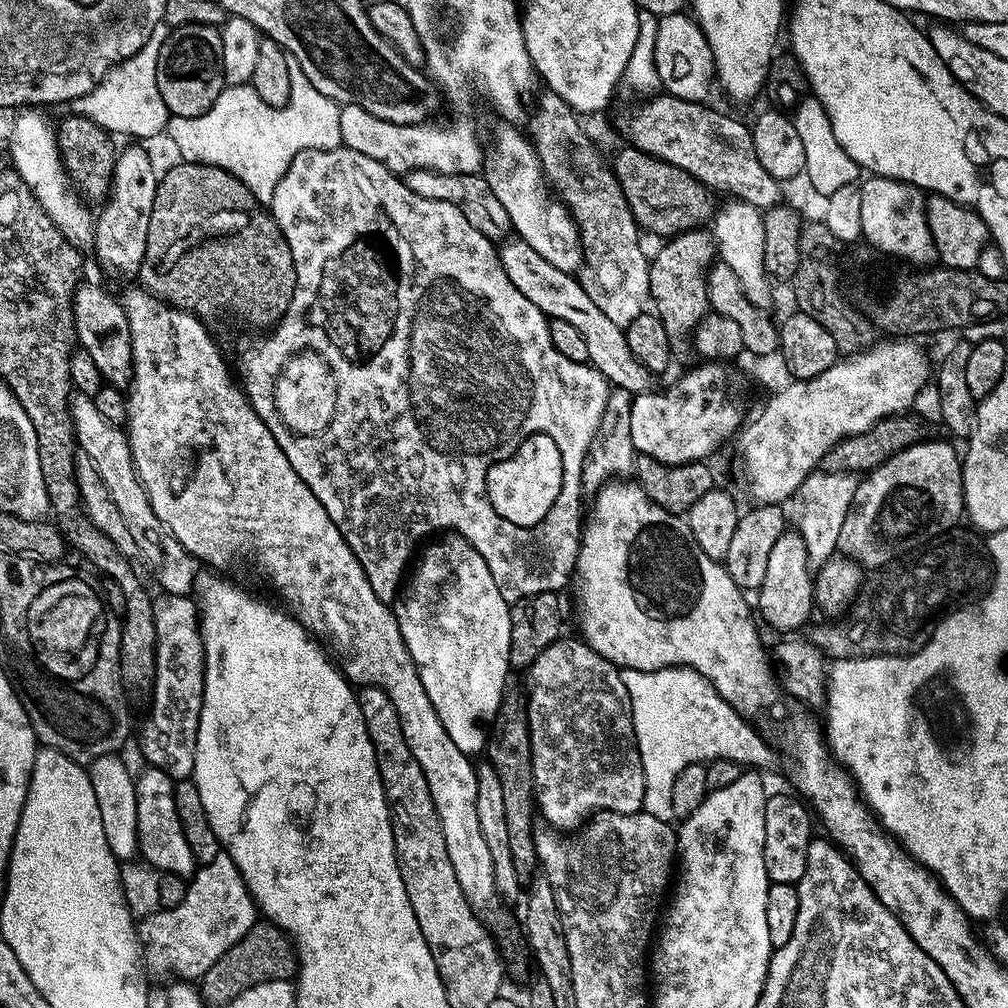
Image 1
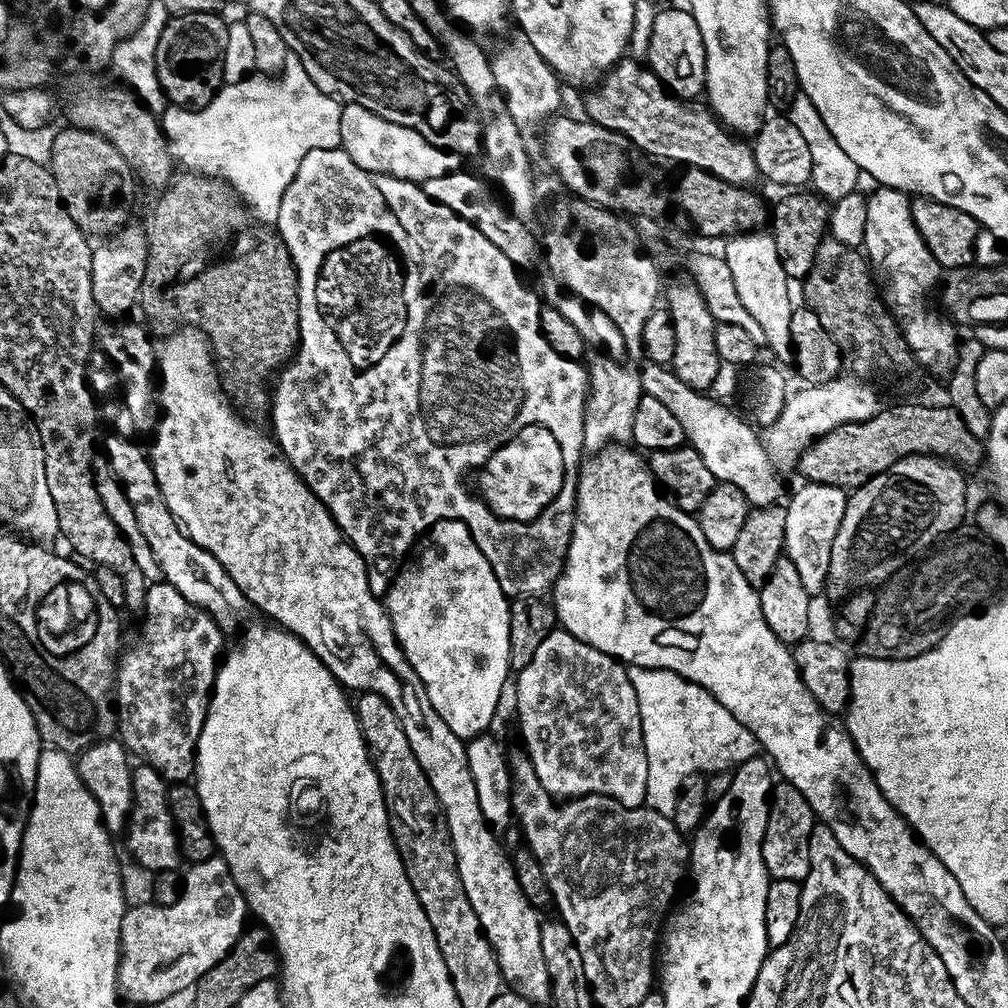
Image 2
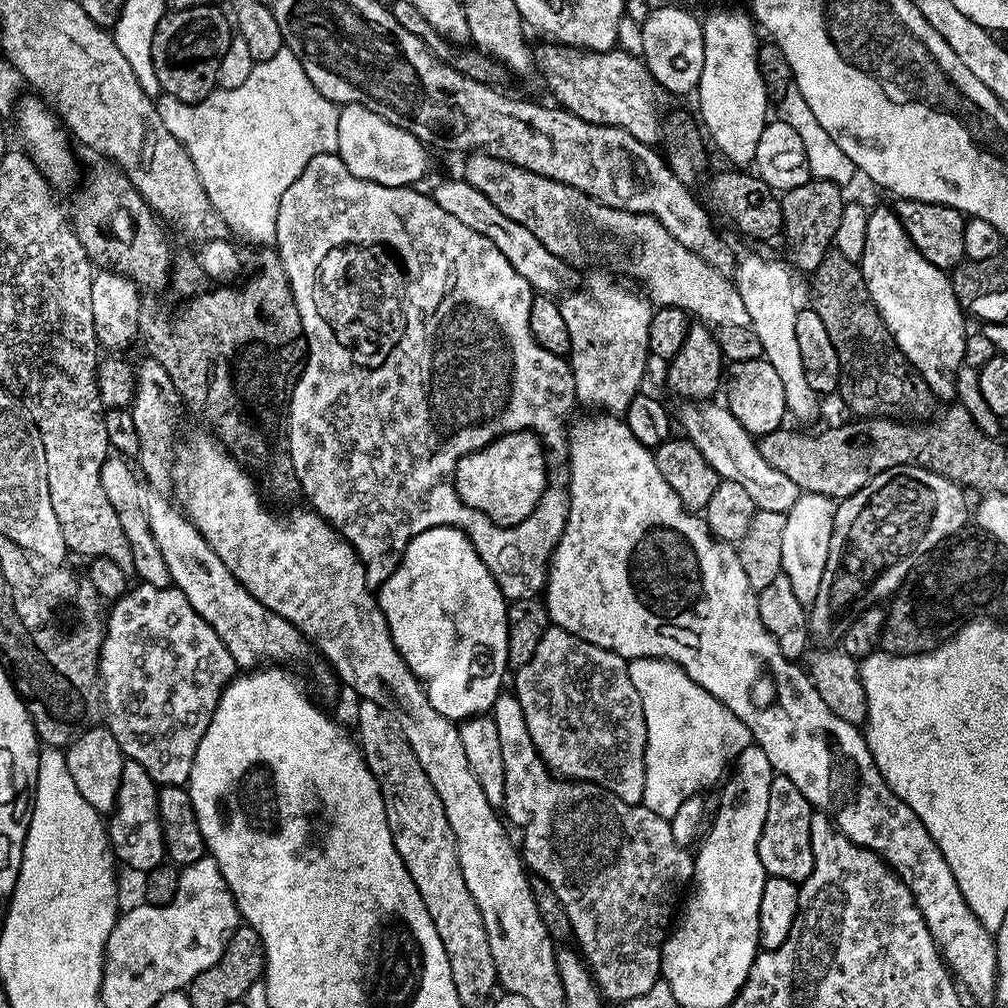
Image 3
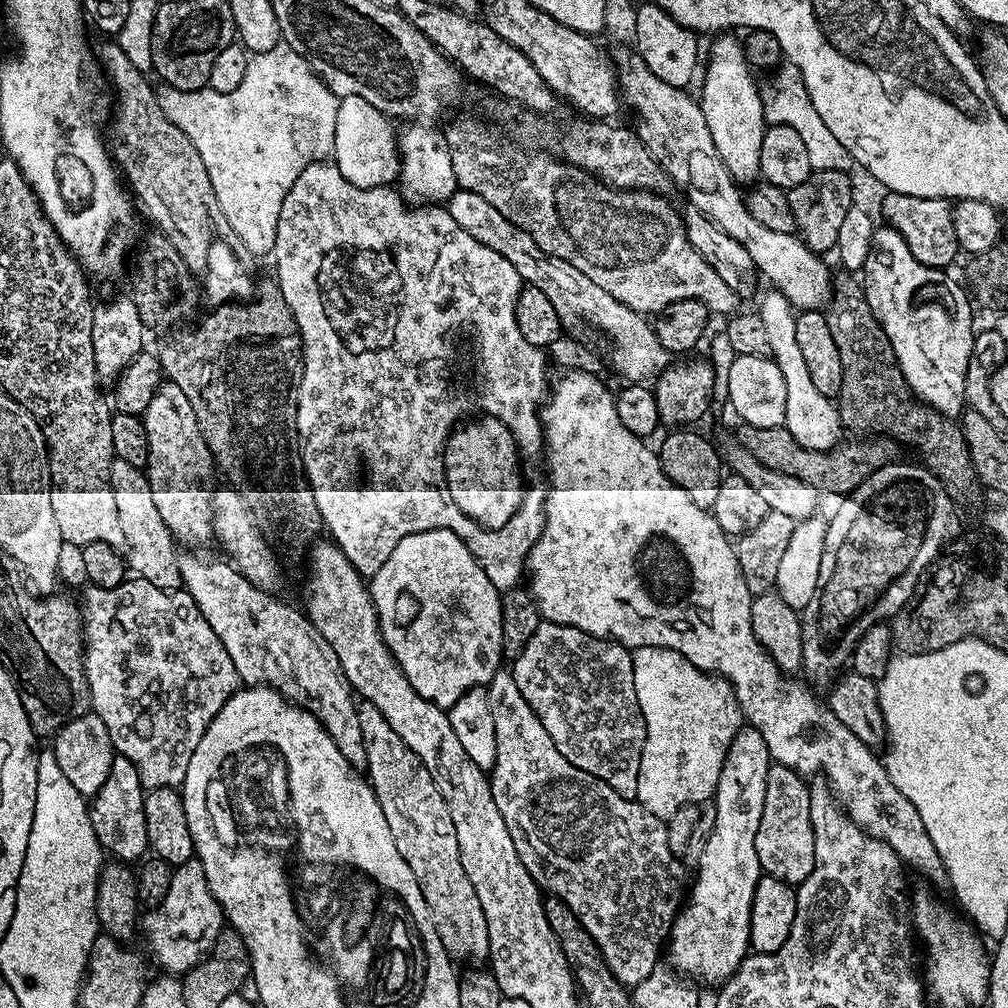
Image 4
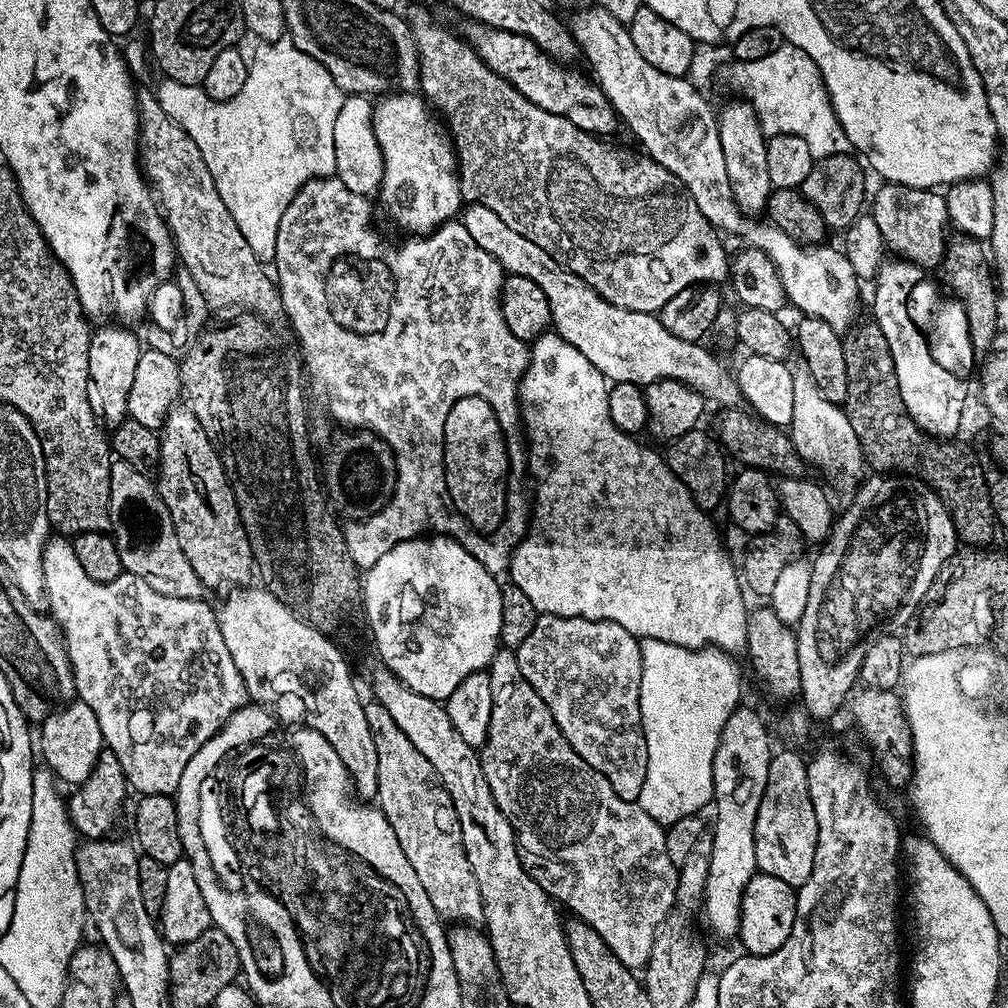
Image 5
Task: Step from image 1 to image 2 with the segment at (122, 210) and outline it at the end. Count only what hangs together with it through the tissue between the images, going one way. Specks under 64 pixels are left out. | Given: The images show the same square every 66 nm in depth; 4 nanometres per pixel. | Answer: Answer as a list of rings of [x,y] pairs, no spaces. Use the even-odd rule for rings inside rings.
[[[125,223],[102,244],[93,247],[91,256],[91,296],[95,309],[106,318],[120,318],[139,301],[148,252],[148,233],[145,225]]]

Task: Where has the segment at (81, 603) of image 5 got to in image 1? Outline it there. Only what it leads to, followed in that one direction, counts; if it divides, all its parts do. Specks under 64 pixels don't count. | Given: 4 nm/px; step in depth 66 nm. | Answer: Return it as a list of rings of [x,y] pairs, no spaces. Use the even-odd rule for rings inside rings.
[[[164,594],[154,603],[154,622],[156,623],[156,677],[152,687],[152,699],[148,717],[144,725],[139,725],[140,752],[148,759],[153,768],[162,770],[171,776],[173,781],[189,779],[196,761],[196,735],[198,722],[202,714],[202,698],[204,697],[204,638],[200,635],[198,608],[188,601],[184,594]]]

